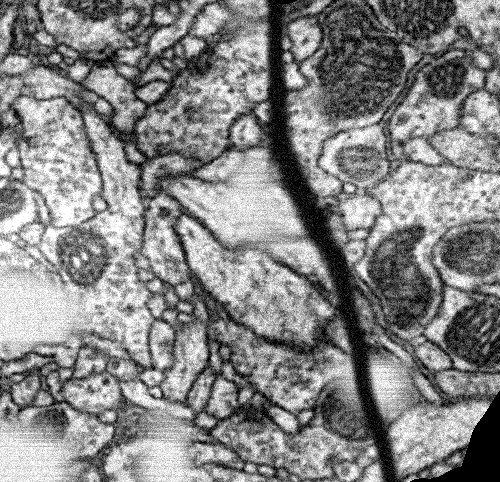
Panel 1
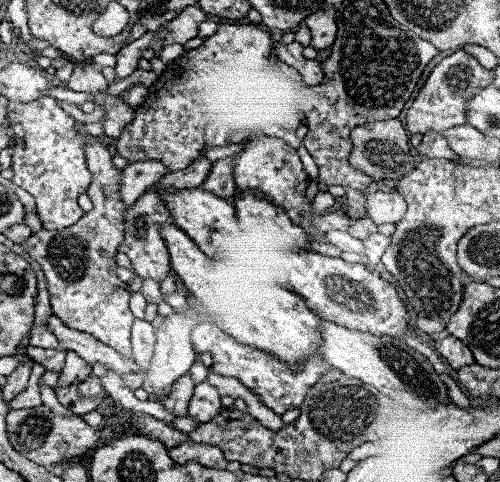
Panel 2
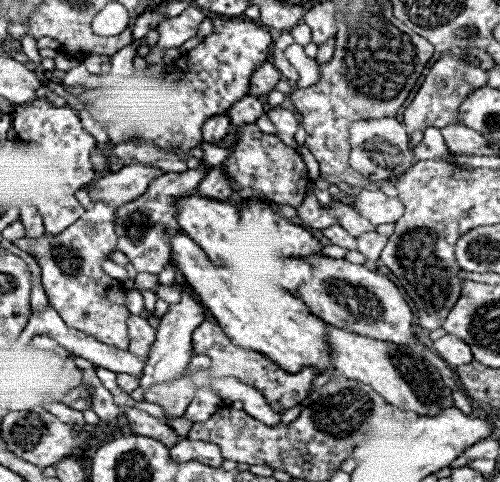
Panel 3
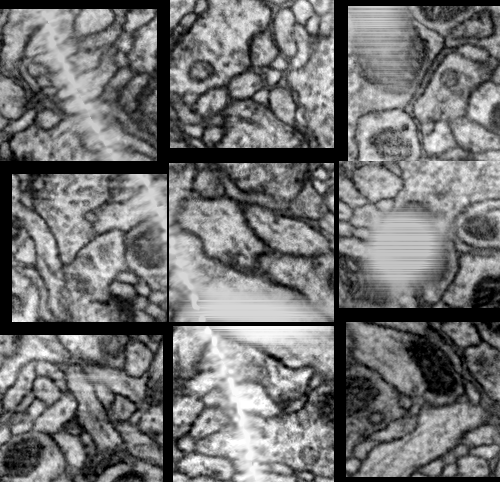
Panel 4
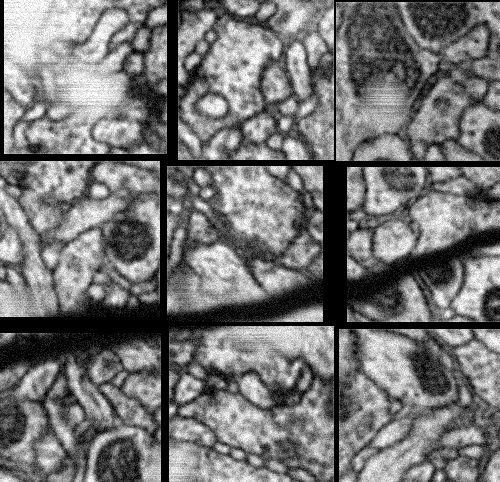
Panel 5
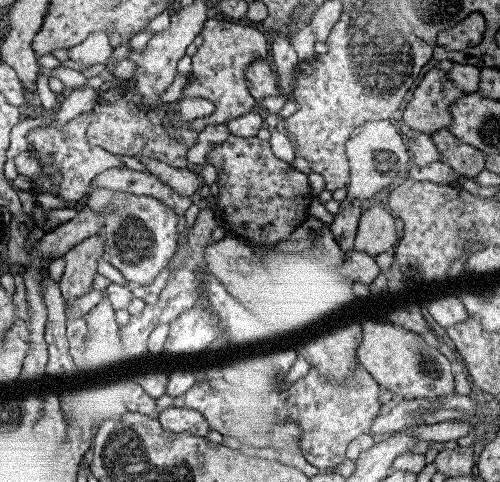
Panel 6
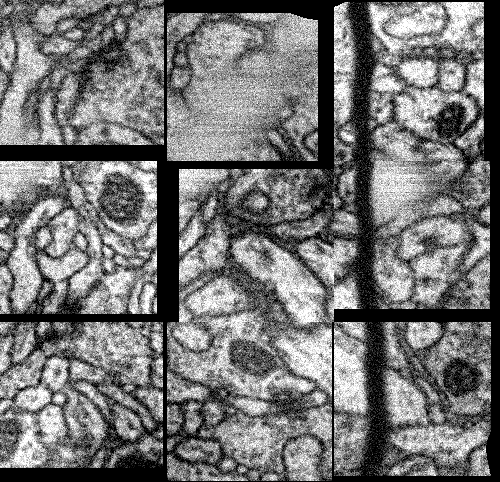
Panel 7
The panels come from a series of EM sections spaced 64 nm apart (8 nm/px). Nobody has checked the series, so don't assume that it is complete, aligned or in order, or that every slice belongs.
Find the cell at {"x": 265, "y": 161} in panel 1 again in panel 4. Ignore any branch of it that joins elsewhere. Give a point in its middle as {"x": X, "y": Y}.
{"x": 208, "y": 183}

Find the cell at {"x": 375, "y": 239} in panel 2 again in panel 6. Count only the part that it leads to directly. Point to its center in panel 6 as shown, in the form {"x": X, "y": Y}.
{"x": 358, "y": 267}

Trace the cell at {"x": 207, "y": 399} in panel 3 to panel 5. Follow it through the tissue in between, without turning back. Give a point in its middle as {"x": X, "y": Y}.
{"x": 190, "y": 387}

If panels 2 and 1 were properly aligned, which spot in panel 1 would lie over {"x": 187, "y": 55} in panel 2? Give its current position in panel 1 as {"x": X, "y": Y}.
{"x": 206, "y": 52}

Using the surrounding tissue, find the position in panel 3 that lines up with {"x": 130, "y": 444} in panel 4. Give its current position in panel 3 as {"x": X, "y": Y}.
{"x": 130, "y": 421}

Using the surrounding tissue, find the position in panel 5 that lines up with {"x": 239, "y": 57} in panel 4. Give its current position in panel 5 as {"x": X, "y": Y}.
{"x": 253, "y": 95}

